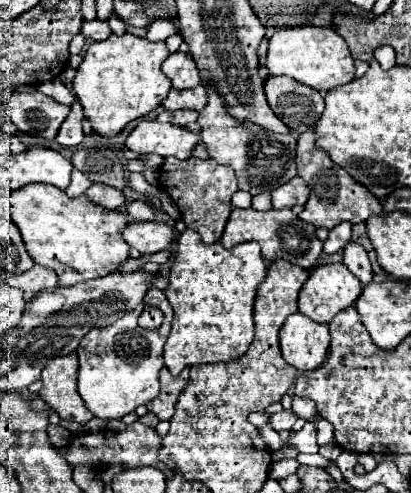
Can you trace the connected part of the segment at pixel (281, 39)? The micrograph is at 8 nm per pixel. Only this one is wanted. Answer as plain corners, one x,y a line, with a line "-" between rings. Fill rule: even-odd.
292,27
278,29
270,37
266,67
270,75
292,77
320,93
326,93
332,87
346,85
354,79
354,59
350,57
346,41
330,27

